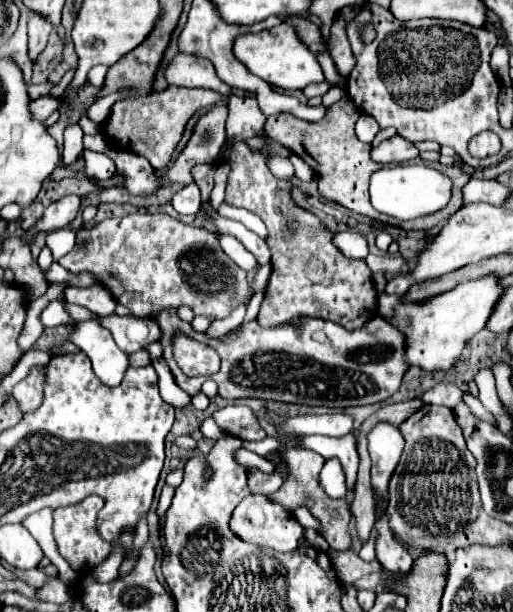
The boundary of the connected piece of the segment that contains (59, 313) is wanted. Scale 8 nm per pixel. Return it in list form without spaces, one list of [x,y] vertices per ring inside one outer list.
[[[55,299],[55,301],[51,301],[51,303],[43,309],[43,313],[41,313],[41,323],[43,323],[45,327],[57,327],[57,325],[67,325],[67,323],[71,323],[71,317],[69,317],[69,313],[65,311],[63,303],[61,303],[59,299]]]

